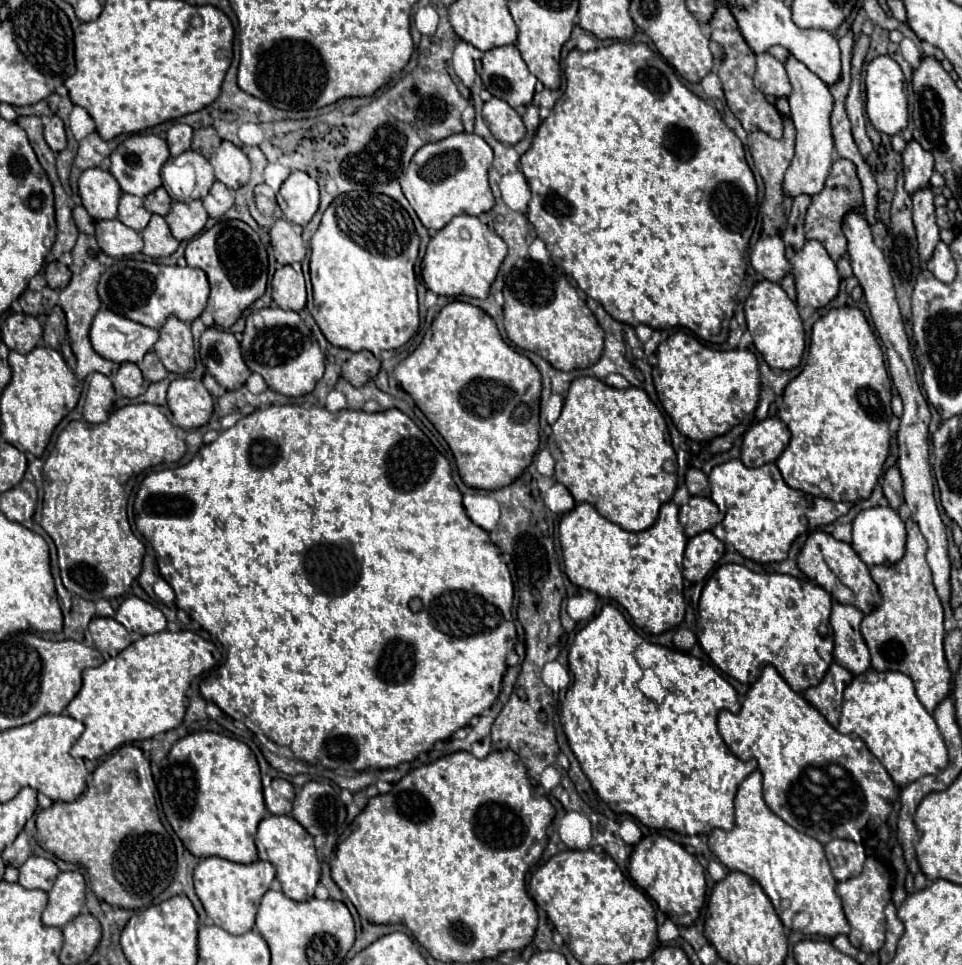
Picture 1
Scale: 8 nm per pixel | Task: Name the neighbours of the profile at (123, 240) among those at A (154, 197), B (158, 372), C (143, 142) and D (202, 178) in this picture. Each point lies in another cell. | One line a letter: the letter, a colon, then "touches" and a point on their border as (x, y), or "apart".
A: apart
B: apart
C: apart
D: apart

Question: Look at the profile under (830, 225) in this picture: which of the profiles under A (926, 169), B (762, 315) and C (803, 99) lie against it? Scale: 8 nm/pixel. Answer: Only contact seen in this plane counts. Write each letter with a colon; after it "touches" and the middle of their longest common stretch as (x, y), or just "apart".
A: apart
B: apart
C: touches (826, 178)

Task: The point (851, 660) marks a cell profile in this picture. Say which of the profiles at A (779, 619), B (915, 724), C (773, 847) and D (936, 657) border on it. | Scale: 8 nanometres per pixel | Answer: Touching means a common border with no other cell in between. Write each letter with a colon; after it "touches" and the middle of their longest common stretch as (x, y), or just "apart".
A: touches (832, 630)
B: touches (862, 671)
C: apart
D: touches (865, 641)

